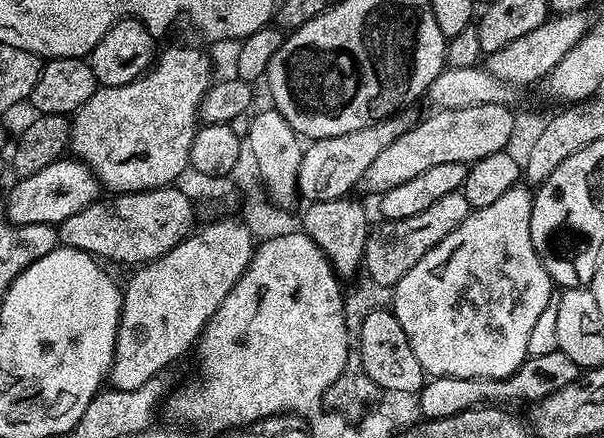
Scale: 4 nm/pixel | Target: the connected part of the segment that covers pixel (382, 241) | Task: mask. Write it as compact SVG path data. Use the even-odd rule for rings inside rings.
M460 190L445 194L439 201L433 202L429 210L413 214L413 218L383 220L376 228L374 225L368 231L367 245L363 251L362 267L366 275L384 286L392 287L398 280L405 278L405 274L409 274L409 270L413 270L413 266L417 266L417 262L421 262L421 258L425 258L425 254L429 254L429 250L433 250L433 246L437 246L437 242L441 242L445 234L453 234L453 230L457 230L457 226L465 222L471 211L473 209Z

